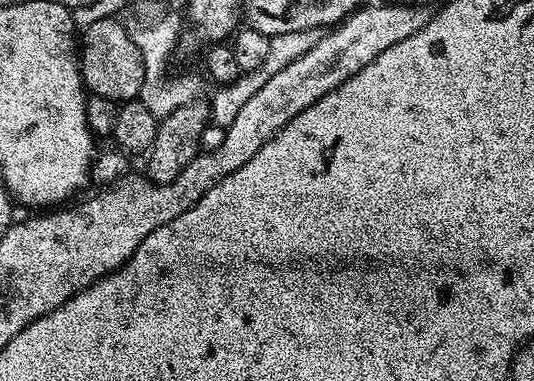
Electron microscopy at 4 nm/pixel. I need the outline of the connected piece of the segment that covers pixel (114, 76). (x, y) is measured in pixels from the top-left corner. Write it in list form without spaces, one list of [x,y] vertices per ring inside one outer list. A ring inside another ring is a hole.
[[[115,17],[99,19],[85,27],[80,54],[81,75],[85,87],[96,96],[125,102],[137,99],[145,82],[145,64],[134,42],[131,31],[124,28]]]

